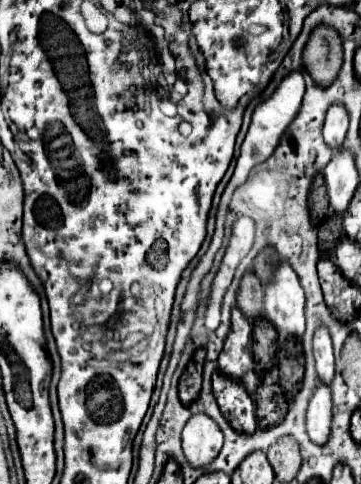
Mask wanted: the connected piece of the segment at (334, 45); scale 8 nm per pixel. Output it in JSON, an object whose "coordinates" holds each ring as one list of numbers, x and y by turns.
{"coordinates":[[316,26,304,46,302,64,320,86,330,86,342,66,342,38,330,26]]}

